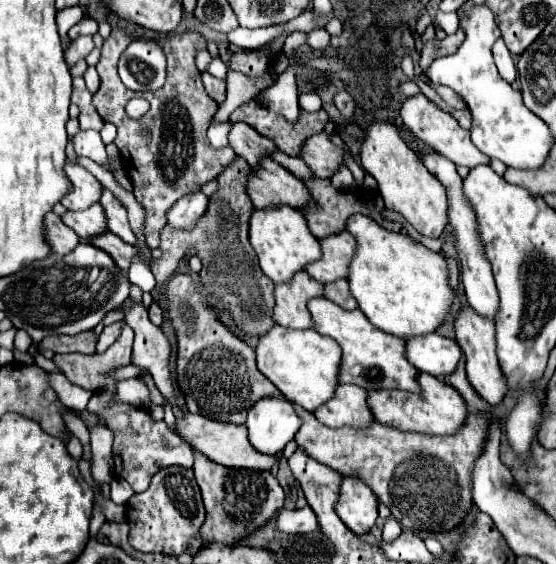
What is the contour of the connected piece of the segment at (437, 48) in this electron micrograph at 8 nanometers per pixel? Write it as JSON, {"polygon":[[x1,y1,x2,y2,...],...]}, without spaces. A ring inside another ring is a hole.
{"polygon":[[458,30,454,36,446,36,444,40,432,40,432,42,428,42,428,44,424,44,424,48,422,48,422,52,420,52,420,68,422,68,422,76,426,76,426,70,428,70,428,66,436,60,436,58,440,58,440,56,446,56,448,52,454,52,456,50,456,46,460,44,464,40,464,32,462,30]]}

